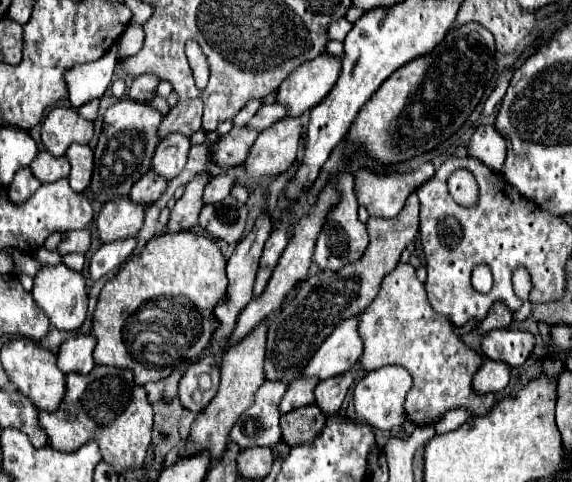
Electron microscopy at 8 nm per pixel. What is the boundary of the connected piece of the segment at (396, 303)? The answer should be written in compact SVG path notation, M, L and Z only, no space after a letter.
M398 264L384 276L374 302L358 316L358 334L364 344L362 358L358 358L362 372L402 366L412 374L414 386L404 402L406 420L410 424L436 424L454 408L464 408L474 418L480 418L490 414L496 406L496 394L476 394L472 388L474 374L480 370L484 358L462 342L450 318L432 310L424 284L418 280L412 264Z

